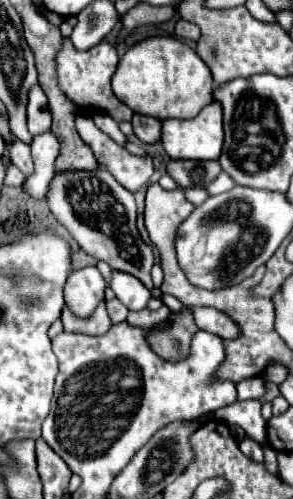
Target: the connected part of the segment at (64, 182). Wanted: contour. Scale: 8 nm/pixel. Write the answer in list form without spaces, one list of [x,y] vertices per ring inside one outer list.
[[[97,168],[93,172],[57,174],[49,184],[47,204],[53,216],[87,254],[107,262],[113,270],[137,276],[149,290],[153,288],[151,266],[155,264],[155,256],[151,246],[147,246],[137,232],[135,198],[107,170]]]

